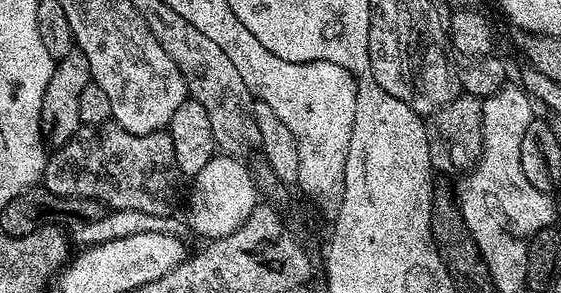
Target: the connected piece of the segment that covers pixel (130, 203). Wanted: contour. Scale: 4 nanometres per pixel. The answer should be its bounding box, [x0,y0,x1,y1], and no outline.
[44,127,179,215]

